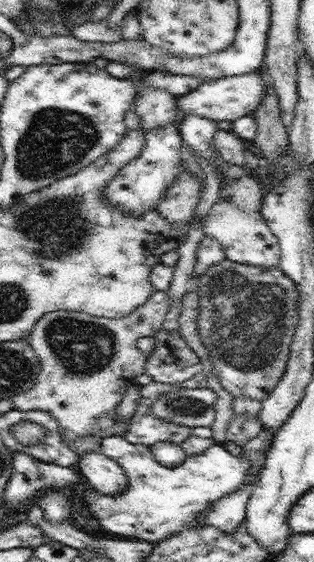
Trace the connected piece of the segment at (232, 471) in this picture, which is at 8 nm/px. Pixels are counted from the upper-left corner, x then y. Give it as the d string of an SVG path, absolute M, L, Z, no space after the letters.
M107 436L100 441L101 453L115 460L120 465L128 479L128 486L122 494L107 495L98 492L93 487L88 487L81 496L89 512L107 532L119 535L121 538L133 538L149 541L156 544L173 534L188 528L202 528L200 520L209 506L219 498L234 492L241 484L246 484L244 479L248 476L249 461L244 458L244 452L239 458L232 456L222 444L215 444L198 456L188 456L181 464L174 468L166 468L152 456L149 447L143 444L130 444L123 436Z

